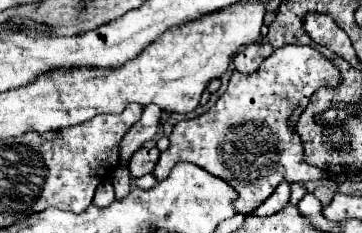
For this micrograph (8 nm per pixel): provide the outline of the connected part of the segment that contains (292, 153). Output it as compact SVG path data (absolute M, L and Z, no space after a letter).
M286 45L274 51L258 71L242 75L234 71L226 93L204 115L180 121L172 135L168 151L160 153L152 175L168 179L172 167L180 161L190 161L208 173L224 179L238 191L234 209L250 213L262 205L280 183L280 167L298 167L304 163L302 141L294 131L298 115L306 109L310 97L320 87L340 87L342 75L322 53L312 47Z

